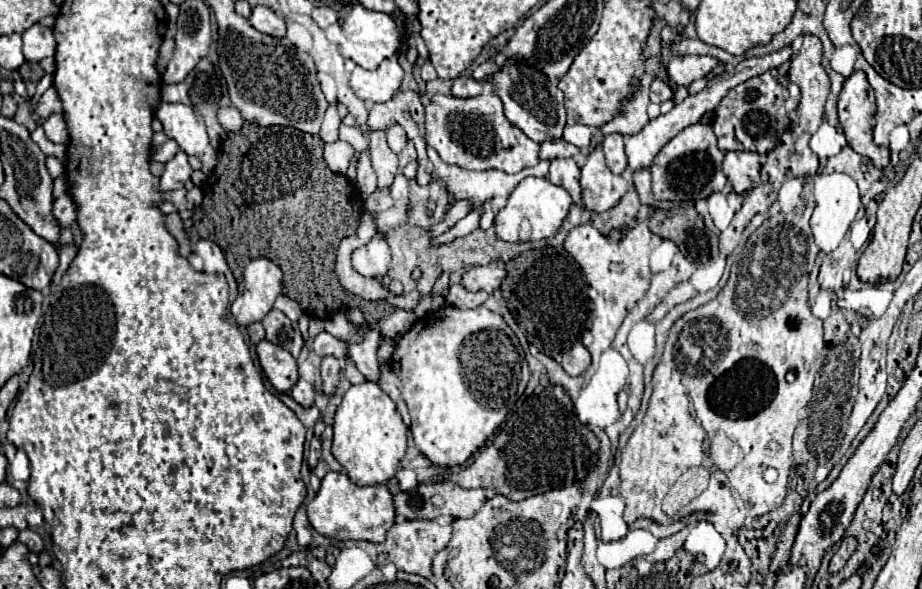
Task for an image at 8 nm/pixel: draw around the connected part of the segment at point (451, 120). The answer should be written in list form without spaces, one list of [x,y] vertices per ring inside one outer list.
[[[485,91],[479,97],[469,99],[435,95],[425,107],[425,113],[427,145],[435,147],[445,163],[455,163],[471,171],[499,169],[505,173],[519,173],[521,169],[539,163],[539,143],[529,139],[519,127],[507,121],[503,113],[503,103],[493,91]]]

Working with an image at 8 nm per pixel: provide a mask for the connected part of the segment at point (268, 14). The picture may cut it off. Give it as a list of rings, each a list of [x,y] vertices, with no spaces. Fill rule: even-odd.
[[[263,5],[253,7],[251,17],[249,17],[249,23],[257,31],[267,33],[271,37],[285,37],[285,23],[269,7],[263,7]]]

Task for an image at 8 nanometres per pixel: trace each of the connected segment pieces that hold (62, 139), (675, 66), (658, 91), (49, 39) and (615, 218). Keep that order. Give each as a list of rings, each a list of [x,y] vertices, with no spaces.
[[[55,113],[51,115],[45,123],[43,123],[43,129],[45,129],[45,135],[51,143],[69,143],[69,133],[67,133],[67,125],[65,125],[65,117],[61,113]]]
[[[677,55],[667,65],[667,73],[673,85],[689,87],[695,79],[705,77],[717,63],[711,55]]]
[[[655,79],[651,83],[651,91],[649,91],[649,97],[653,103],[663,103],[667,99],[673,99],[673,89],[667,81],[661,81],[661,79]]]
[[[31,25],[21,33],[23,37],[23,55],[27,61],[41,61],[55,55],[55,37],[53,31],[45,25]]]
[[[631,189],[631,191],[627,191],[627,193],[623,195],[623,199],[621,199],[613,209],[595,215],[593,225],[595,225],[603,235],[607,235],[611,229],[621,229],[621,227],[633,223],[635,217],[637,217],[639,207],[641,207],[639,195],[637,195],[635,189]]]

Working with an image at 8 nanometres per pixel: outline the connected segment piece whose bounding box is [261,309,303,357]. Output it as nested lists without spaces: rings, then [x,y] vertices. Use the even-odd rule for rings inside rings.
[[[271,309],[261,323],[267,331],[267,337],[265,337],[267,341],[287,349],[293,357],[299,357],[303,347],[303,337],[297,323],[293,323],[283,311],[277,311],[277,309]]]

